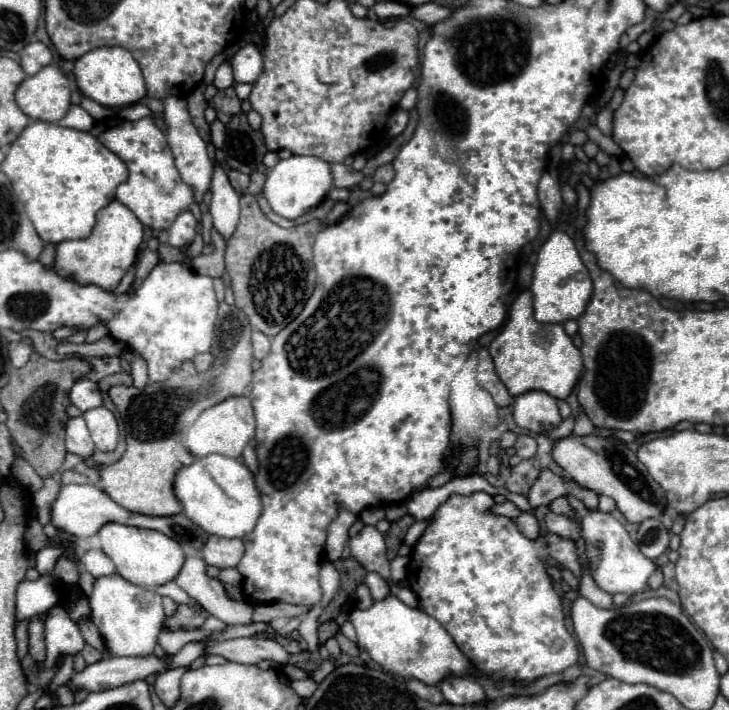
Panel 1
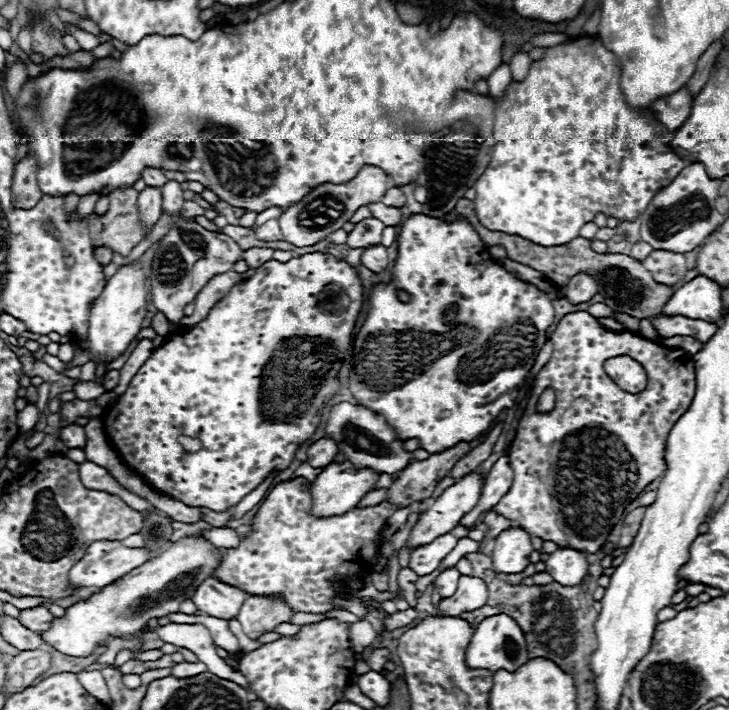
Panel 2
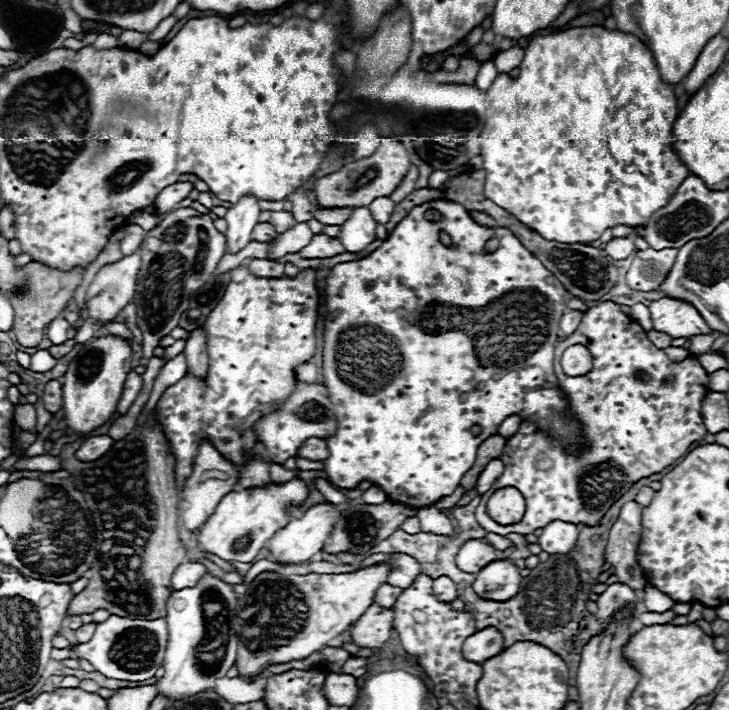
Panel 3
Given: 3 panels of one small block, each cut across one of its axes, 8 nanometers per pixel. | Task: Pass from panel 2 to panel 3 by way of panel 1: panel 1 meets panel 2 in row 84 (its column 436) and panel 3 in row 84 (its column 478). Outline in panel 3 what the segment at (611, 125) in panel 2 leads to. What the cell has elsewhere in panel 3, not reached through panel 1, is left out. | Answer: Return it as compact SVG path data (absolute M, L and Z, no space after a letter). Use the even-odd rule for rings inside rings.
M586 26L586 28L570 28L548 36L536 36L524 52L518 78L512 80L508 74L498 74L492 86L488 88L486 96L488 96L488 110L486 110L484 132L480 136L482 142L480 156L484 160L484 170L486 170L484 194L496 206L510 212L518 222L536 230L546 240L556 240L562 244L590 244L598 240L606 228L618 224L634 226L634 228L644 226L658 208L670 202L678 186L690 176L690 170L680 162L680 158L672 150L672 140L674 140L672 126L678 118L678 98L674 94L674 86L660 78L652 52L632 34L620 30L606 30L600 26Z

